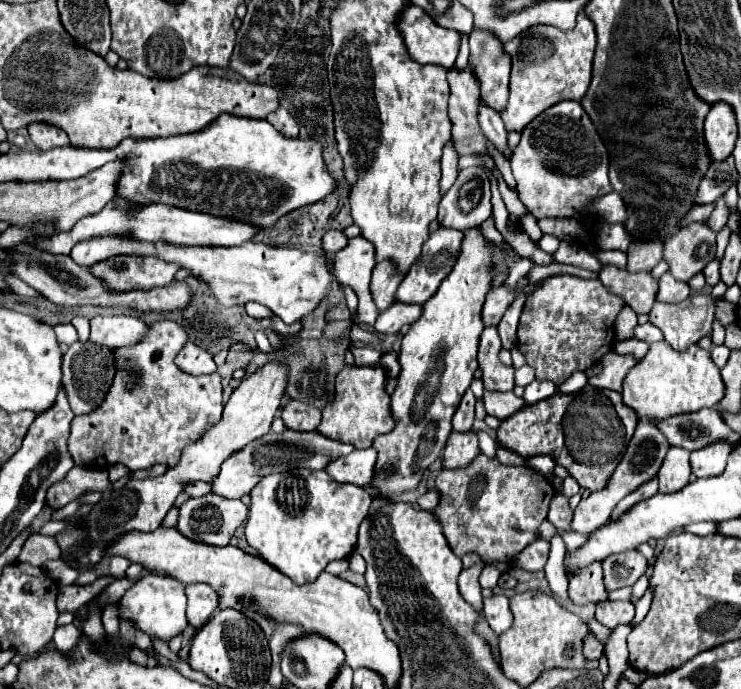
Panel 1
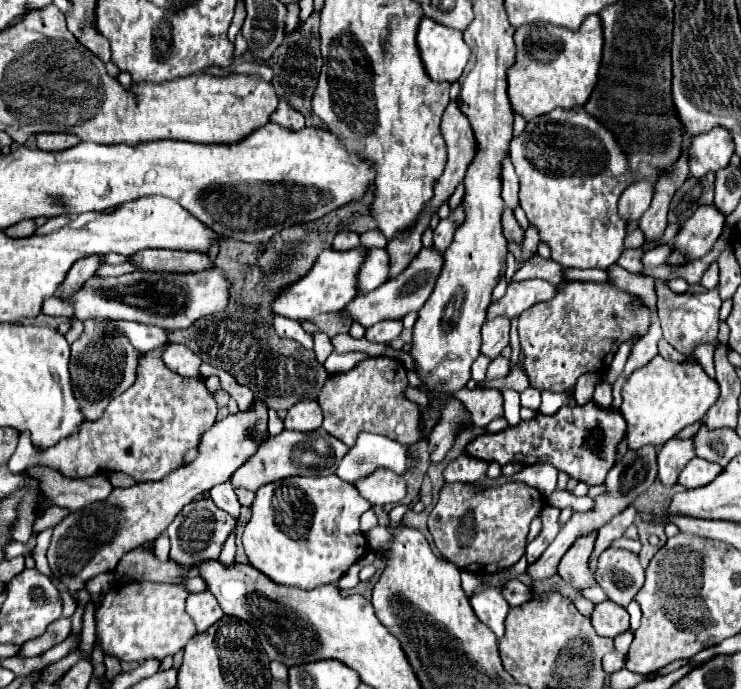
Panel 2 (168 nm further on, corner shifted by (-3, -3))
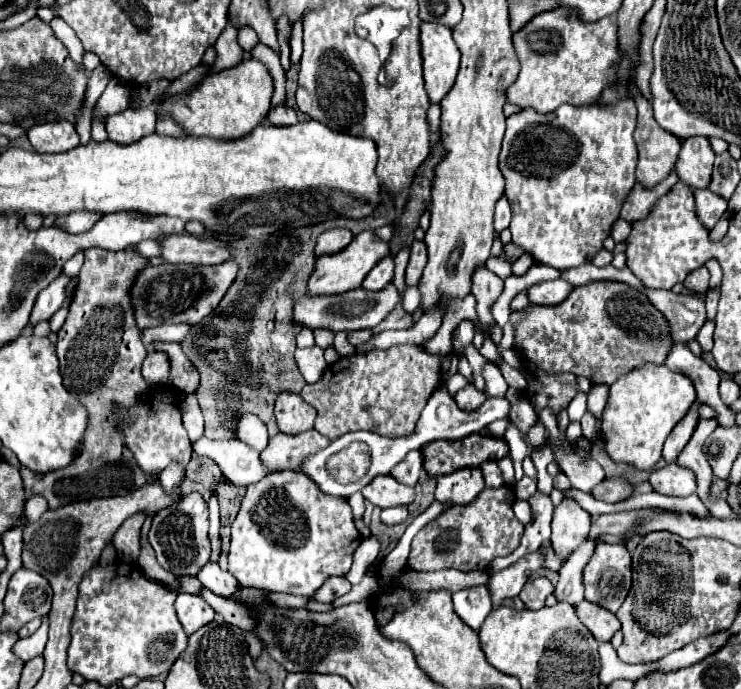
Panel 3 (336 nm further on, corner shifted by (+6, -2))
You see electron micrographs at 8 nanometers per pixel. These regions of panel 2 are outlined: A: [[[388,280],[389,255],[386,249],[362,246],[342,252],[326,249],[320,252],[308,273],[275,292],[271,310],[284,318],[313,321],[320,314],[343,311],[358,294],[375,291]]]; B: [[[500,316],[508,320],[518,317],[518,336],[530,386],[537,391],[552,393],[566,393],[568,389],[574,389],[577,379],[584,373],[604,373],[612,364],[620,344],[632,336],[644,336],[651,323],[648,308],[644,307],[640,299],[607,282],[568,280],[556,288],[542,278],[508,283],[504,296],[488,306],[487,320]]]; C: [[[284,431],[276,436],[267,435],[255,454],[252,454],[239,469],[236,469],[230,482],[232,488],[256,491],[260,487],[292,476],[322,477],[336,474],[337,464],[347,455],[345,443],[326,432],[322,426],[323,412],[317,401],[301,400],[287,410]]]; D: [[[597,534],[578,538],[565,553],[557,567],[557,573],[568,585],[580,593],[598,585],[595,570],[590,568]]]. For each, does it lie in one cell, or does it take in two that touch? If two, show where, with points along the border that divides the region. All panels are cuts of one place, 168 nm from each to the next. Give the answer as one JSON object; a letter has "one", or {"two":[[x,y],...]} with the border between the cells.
{"A":{"two":[[363,247],[362,261],[359,264],[357,276],[357,289],[359,293]]},"B":{"two":[[557,288],[550,298],[533,304],[518,317]]},"C":{"two":[[320,427],[308,431],[285,429]]},"D":"one"}

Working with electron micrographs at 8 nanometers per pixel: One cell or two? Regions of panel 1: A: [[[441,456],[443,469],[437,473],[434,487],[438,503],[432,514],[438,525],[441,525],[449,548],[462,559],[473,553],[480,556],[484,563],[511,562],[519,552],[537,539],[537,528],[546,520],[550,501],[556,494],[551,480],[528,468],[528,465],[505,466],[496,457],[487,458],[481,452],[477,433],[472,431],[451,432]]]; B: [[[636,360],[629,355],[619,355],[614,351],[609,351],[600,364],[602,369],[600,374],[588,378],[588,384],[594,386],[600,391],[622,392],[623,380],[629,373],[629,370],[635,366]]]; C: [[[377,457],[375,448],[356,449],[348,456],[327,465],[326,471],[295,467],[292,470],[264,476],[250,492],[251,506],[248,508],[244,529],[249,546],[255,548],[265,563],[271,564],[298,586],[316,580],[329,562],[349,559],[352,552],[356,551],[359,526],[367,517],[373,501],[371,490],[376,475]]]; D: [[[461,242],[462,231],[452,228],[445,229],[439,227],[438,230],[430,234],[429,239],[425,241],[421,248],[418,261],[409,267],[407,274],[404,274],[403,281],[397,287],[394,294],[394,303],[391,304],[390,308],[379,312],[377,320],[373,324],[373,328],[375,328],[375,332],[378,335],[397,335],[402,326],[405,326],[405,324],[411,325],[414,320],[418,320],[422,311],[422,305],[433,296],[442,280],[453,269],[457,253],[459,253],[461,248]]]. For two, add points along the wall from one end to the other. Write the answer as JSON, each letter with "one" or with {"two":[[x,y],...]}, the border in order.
{"A":{"two":[[481,453],[465,467],[443,469]]},"B":"one","C":{"two":[[325,471],[339,482],[352,483],[370,490]]},"D":{"two":[[394,303],[417,303],[421,305]]}}

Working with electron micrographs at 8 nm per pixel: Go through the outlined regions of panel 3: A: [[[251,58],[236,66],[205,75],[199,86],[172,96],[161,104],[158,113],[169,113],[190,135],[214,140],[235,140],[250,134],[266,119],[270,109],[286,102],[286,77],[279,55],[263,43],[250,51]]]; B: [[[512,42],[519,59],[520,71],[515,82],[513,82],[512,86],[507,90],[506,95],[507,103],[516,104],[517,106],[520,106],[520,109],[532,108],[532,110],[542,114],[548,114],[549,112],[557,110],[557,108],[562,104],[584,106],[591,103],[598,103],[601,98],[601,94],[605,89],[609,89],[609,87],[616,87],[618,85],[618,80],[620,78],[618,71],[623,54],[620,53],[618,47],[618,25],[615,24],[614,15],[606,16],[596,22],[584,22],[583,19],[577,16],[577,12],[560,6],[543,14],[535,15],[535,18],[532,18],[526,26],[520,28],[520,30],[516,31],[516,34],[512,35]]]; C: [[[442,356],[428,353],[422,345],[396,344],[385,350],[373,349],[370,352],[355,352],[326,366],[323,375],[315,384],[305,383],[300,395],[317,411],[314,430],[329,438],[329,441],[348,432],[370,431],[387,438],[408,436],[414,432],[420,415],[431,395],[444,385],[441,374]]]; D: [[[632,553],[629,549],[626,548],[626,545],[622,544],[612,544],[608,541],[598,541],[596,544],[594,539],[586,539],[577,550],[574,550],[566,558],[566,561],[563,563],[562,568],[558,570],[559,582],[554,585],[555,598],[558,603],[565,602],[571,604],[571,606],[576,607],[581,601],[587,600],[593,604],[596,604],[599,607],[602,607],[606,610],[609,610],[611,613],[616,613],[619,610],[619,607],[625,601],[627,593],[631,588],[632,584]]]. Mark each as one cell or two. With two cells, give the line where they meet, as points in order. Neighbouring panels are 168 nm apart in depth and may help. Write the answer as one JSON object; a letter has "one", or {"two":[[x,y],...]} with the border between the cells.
{"A":{"two":[[251,57],[261,61],[272,77],[273,93],[270,108]]},"B":"one","C":"one","D":{"two":[[596,544],[592,554],[582,568],[584,598]]}}

